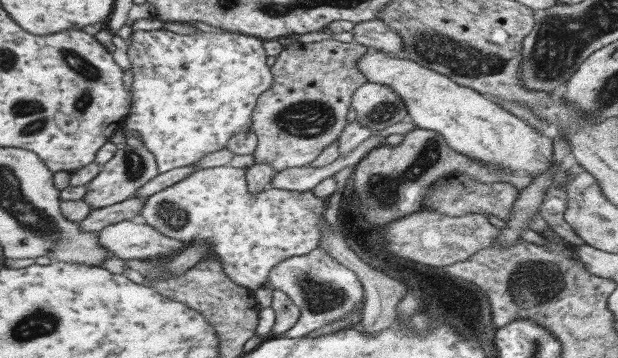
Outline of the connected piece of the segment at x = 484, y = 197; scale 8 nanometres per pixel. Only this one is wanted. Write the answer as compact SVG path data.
M462 172L444 174L433 185L434 189L430 189L425 196L422 209L438 211L450 217L478 213L478 215L492 215L492 217L506 221L510 217L514 201L519 197L519 190L511 184L505 182L479 183L478 180L472 180L468 174Z

